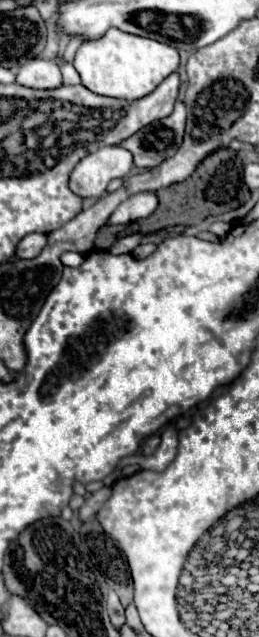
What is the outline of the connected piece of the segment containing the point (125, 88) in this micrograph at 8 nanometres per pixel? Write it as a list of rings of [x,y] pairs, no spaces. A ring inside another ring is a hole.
[[[110,27],[100,39],[84,41],[74,57],[74,69],[78,71],[84,87],[98,95],[120,99],[140,99],[152,93],[170,73],[178,69],[178,63],[180,59],[176,47],[116,31],[116,27]]]

